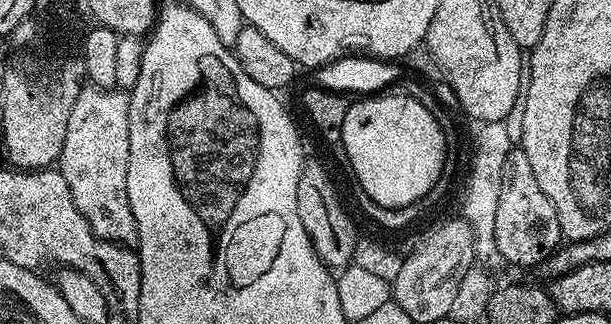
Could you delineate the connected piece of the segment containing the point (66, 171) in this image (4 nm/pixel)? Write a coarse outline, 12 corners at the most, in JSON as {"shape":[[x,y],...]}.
{"shape":[[84,86],[57,169],[91,232],[136,242],[128,96]]}

